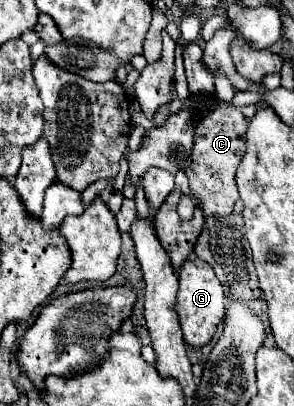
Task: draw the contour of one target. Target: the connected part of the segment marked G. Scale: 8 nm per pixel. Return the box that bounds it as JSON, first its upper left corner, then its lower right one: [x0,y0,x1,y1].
[175,259,225,347]

